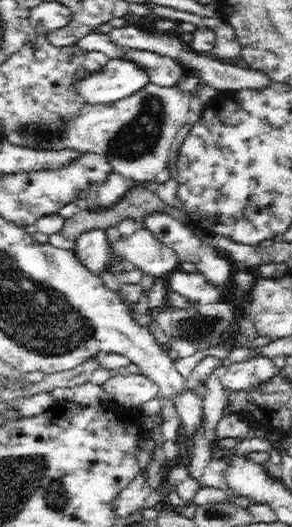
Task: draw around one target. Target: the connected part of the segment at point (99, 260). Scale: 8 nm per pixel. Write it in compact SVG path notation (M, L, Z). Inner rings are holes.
M90 230L88 232L84 232L78 240L76 240L76 247L78 250L75 251L76 256L82 264L91 271L94 271L96 274L100 274L100 272L104 272L109 267L109 244L108 237L106 237L106 233L104 230Z

